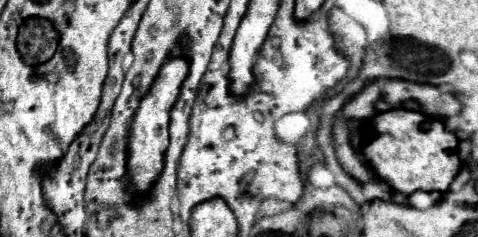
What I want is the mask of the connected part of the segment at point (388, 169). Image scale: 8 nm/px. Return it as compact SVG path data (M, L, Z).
M392 109L374 117L374 129L378 135L364 147L364 155L382 181L402 195L412 195L414 191L448 191L460 171L460 141L452 131L446 131L442 121L416 111Z

